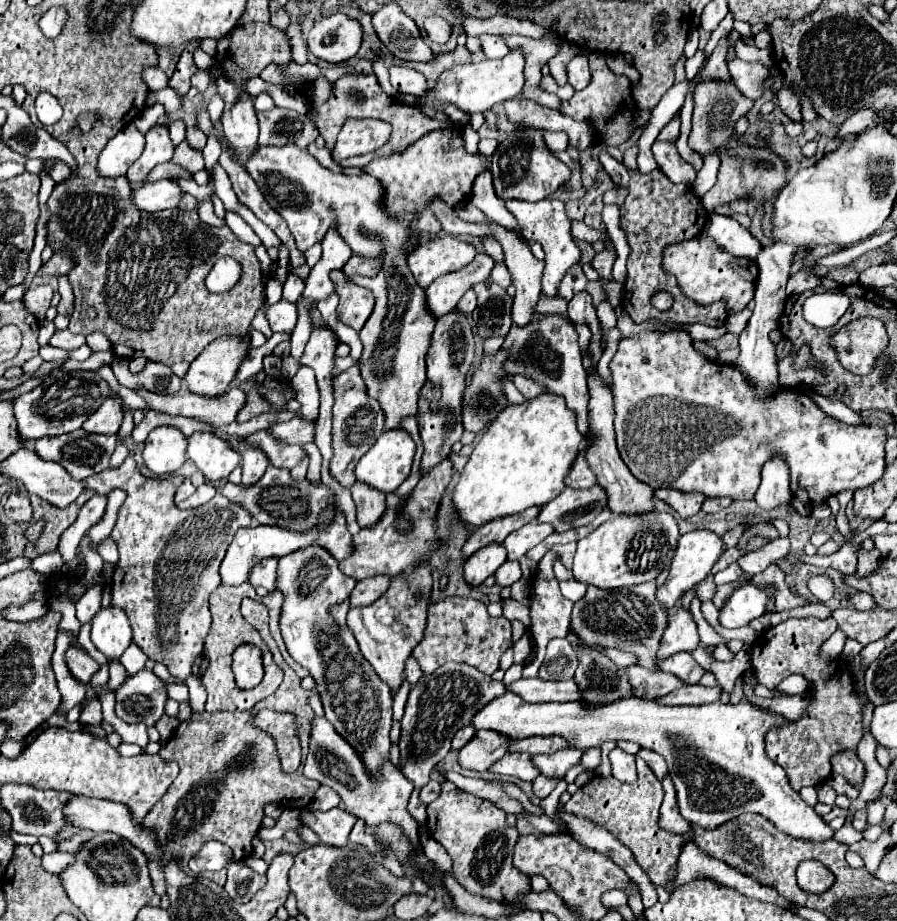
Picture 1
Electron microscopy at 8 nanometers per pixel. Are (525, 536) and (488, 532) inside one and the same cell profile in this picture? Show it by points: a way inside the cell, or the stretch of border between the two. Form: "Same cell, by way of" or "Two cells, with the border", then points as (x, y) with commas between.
Two cells, with the border (503, 542), (510, 533), (537, 520)

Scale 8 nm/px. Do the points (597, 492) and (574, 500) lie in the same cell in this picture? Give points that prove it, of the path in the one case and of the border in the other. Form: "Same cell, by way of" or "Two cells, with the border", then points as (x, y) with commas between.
Same cell, by way of (586, 499)

